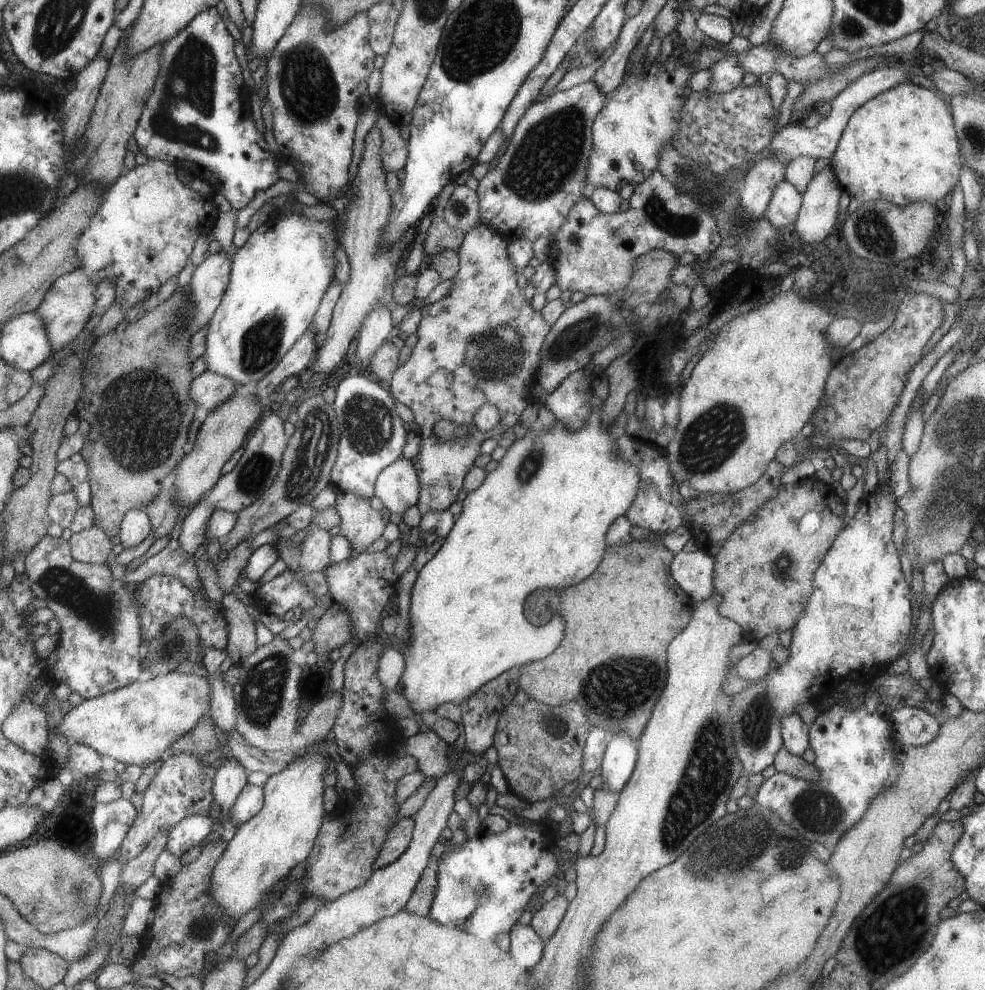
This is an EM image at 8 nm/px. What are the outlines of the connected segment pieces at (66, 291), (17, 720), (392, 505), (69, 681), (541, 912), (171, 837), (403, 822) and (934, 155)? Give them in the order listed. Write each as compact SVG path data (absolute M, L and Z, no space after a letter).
M78 268L59 278L46 295L42 306L35 311L37 315L42 316L43 323L46 324L46 330L49 331L50 342L54 344L56 354L82 334L96 304L96 290L97 285L94 284L94 280L85 271Z
M30 699L18 702L4 723L4 734L24 751L41 757L49 752L49 718L41 705Z
M396 459L388 465L376 478L374 483L374 497L381 501L386 514L402 514L407 508L418 502L418 479L410 460Z
M47 536L43 538L42 542L39 542L29 554L25 555L24 558L24 569L25 574L29 576L31 589L33 590L33 596L36 598L42 598L46 601L46 607L50 609L55 618L59 621L61 630L59 632L59 642L57 648L55 648L56 661L48 670L48 675L53 679L55 684L64 683L70 689L70 692L78 693L83 699L93 699L103 694L118 690L119 688L128 686L133 683L140 671L142 670L142 658L144 657L144 650L141 648L142 639L140 634L140 601L136 597L137 584L127 583L125 575L119 580L113 578L113 572L109 570L108 565L93 565L83 563L73 559L72 556L72 545L69 540L63 540L63 538L51 538Z
M556 896L549 902L545 902L542 906L533 914L531 923L529 926L533 928L535 934L546 942L553 934L558 926L569 906L568 901L563 896Z
M191 815L183 818L168 832L164 850L179 858L182 854L198 845L212 830L214 820L207 815Z
M401 818L394 823L390 833L385 836L382 849L374 861L374 869L383 869L391 865L396 859L402 857L413 840L414 818Z
M902 83L877 94L851 114L840 133L829 165L838 186L847 192L849 199L855 198L858 204L879 200L894 206L906 206L917 198L939 200L951 190L961 174L959 150L949 106L925 88Z

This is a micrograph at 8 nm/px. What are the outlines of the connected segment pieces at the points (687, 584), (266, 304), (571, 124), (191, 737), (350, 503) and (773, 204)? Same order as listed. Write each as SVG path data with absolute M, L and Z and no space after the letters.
M702 551L677 553L670 563L670 574L679 588L696 604L706 600L713 592L713 560Z
M293 212L285 216L279 216L276 222L265 222L262 226L259 226L256 230L250 233L250 236L241 246L236 249L236 252L231 256L232 264L230 265L230 272L228 277L228 284L221 296L221 301L213 315L207 322L207 334L205 334L205 350L200 357L204 361L204 366L208 372L212 374L230 379L233 383L240 385L247 384L248 382L258 382L275 368L277 362L281 360L283 354L289 350L291 344L305 332L305 328L309 326L311 322L311 316L319 304L319 298L323 296L327 284L331 282L331 276L333 276L333 250L335 250L335 236L333 236L333 228L331 228L331 221L335 221L336 216L328 221L316 222L309 218Z
M590 79L527 107L495 168L477 184L481 223L493 227L507 241L524 237L533 242L538 236L557 232L574 203L588 195L586 166L592 146L591 128L606 100Z
M208 715L203 717L187 732L183 734L173 745L169 746L159 762L164 762L169 756L178 753L201 757L205 753L214 750L219 746L214 737L214 723Z
M336 492L335 510L339 516L340 534L350 547L351 558L364 552L373 540L383 532L383 520L379 514L369 508L369 500L358 498L358 495Z
M785 180L779 181L771 192L770 200L762 214L773 229L782 229L795 221L802 205L800 192Z

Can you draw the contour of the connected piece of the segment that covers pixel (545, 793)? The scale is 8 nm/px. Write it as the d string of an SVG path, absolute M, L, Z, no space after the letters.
M528 699L521 707L507 706L507 709L503 710L503 714L499 716L493 745L497 751L496 766L503 773L508 791L532 804L551 797L555 790L577 780L579 760L582 760L581 746L585 746L590 730L587 715L583 714L582 708L572 701L562 706L548 706Z

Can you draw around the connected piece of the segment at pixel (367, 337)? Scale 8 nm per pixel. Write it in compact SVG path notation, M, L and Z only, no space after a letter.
M377 305L367 312L367 315L361 320L357 330L357 348L355 348L358 364L368 366L369 358L373 352L389 338L391 330L390 311L382 305Z

